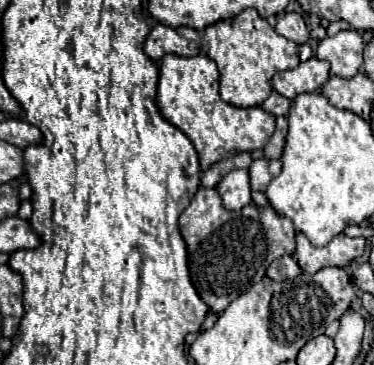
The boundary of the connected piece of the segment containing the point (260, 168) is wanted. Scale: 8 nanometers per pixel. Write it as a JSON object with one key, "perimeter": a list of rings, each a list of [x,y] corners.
{"perimeter":[[[256,159],[248,169],[252,191],[266,191],[268,183],[280,173],[280,169],[282,169],[282,163],[278,159],[276,161],[272,161],[272,159]]]}

